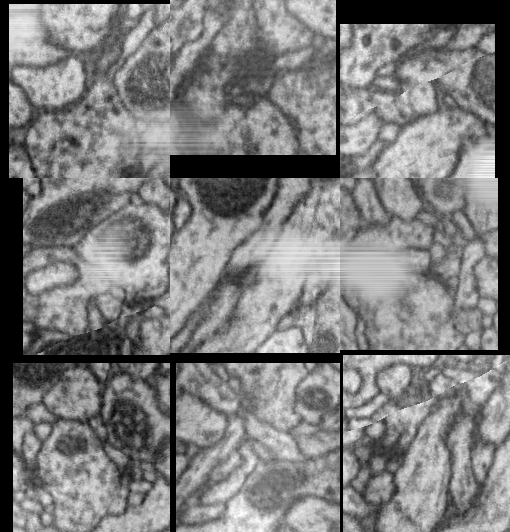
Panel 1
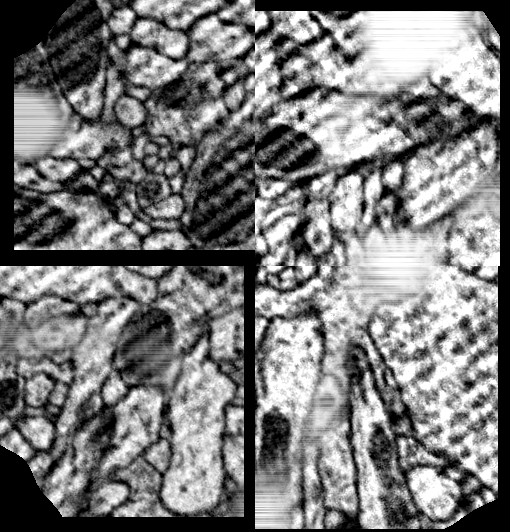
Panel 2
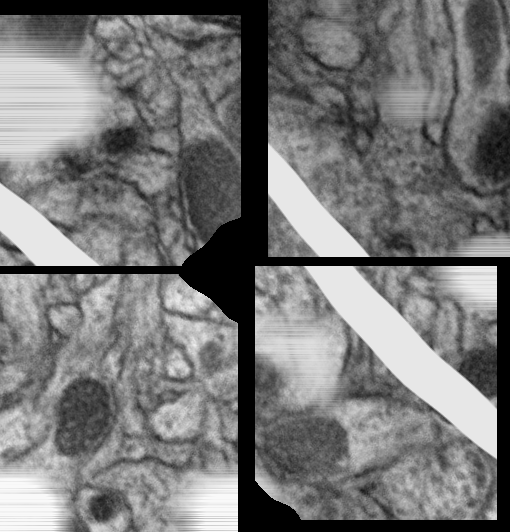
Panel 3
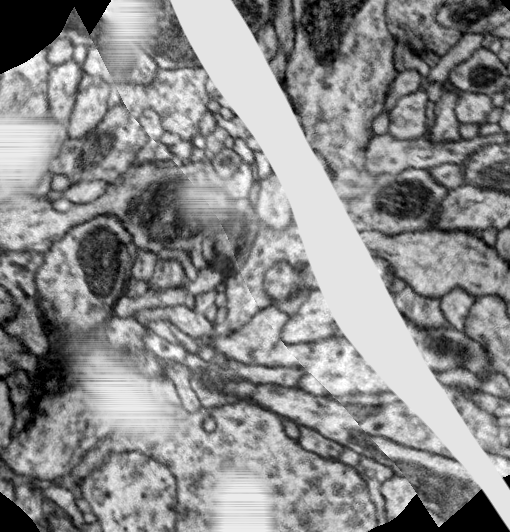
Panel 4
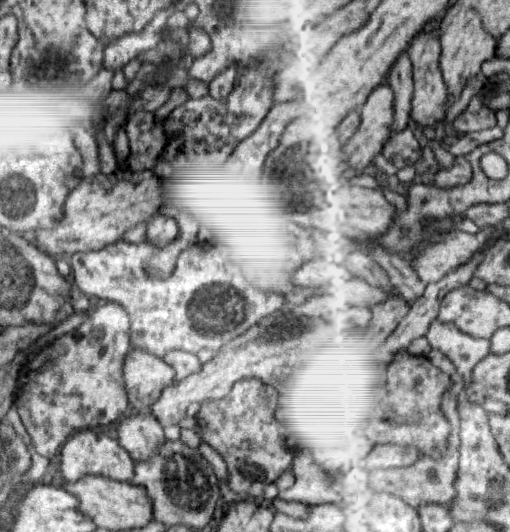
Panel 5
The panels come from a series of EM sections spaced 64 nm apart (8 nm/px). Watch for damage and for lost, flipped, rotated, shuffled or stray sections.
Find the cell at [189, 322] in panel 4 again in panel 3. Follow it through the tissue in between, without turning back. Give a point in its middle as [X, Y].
[462, 229]

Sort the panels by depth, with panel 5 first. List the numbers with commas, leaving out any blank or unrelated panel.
5, 1, 3, 2, 4

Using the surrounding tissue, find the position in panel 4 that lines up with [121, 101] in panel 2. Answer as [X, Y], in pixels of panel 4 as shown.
[146, 111]

